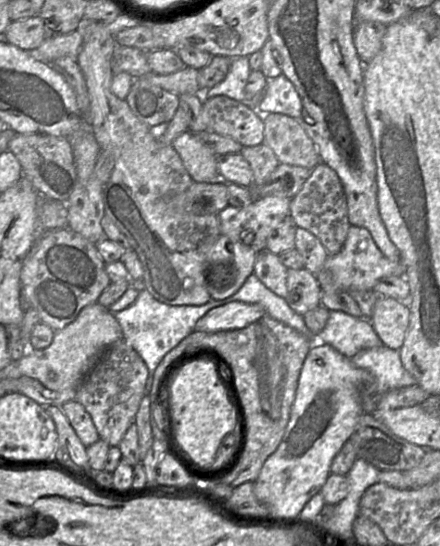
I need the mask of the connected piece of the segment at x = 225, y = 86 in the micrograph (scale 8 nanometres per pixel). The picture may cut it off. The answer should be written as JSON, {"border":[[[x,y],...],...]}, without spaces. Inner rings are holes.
{"border":[[[248,56],[231,59],[226,77],[217,85],[201,92],[203,101],[218,95],[225,95],[237,101],[247,102],[245,86],[251,72]]]}

